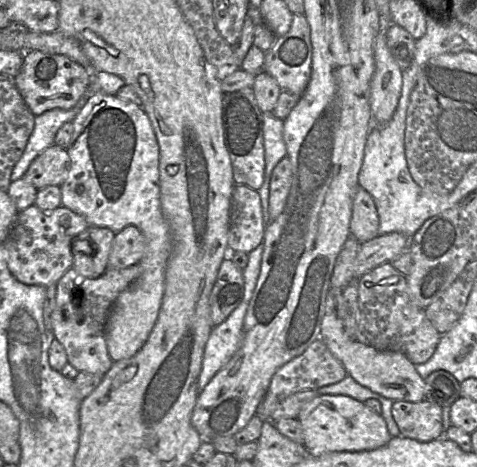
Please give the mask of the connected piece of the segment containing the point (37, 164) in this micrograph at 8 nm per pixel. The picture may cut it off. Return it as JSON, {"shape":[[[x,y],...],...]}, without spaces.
{"shape":[[[54,144],[31,162],[23,178],[38,190],[47,186],[61,186],[68,177],[69,169],[67,150]]]}

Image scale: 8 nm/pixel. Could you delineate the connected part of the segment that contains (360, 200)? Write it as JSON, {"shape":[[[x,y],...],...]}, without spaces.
{"shape":[[[358,187],[352,205],[350,232],[359,243],[379,235],[379,217],[371,195]]]}

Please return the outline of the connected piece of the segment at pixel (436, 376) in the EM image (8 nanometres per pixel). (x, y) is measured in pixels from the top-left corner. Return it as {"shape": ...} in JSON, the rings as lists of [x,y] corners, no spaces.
{"shape":[[[445,370],[432,372],[425,380],[425,399],[441,406],[451,406],[460,397],[460,383]]]}

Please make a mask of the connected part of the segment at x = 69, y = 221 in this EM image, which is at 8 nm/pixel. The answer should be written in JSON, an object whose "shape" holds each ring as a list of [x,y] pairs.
{"shape":[[[35,204],[20,211],[3,244],[10,272],[18,281],[27,285],[57,285],[67,270],[73,267],[73,239],[88,227],[82,215],[63,205],[51,212],[45,212]]]}

